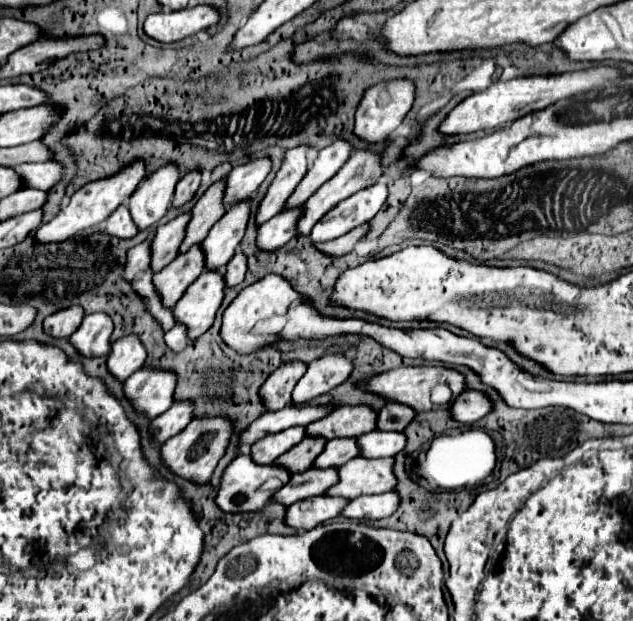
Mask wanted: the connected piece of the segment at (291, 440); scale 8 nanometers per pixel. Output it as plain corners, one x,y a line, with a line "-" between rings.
294,426
288,428
286,432
278,432
278,434
270,434
262,440
258,440
252,448
250,448
250,458
256,464
272,464
280,454
288,452
292,446
300,444
304,438
304,428
302,426

